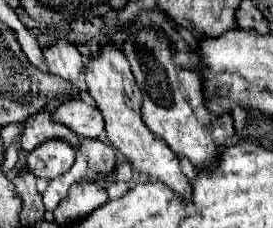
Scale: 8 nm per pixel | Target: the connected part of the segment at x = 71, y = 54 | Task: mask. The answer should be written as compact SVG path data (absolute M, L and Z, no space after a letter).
M59 37L55 43L51 43L43 51L43 55L49 65L51 75L77 83L83 71L83 55L77 51L77 47L71 41L67 41L65 37Z

